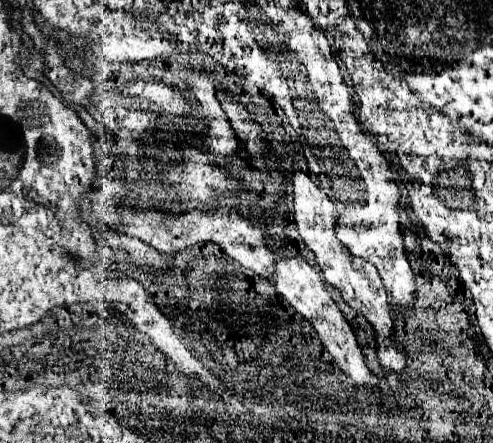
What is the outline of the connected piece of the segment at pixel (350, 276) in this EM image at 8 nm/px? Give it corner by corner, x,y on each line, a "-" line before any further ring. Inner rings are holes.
297,172
297,176
291,180
291,188
293,188
293,222
299,230
299,236
307,244
307,248
315,254
325,282
335,286
341,292
343,300
353,310
363,314
367,318
367,322
373,326
375,338
377,338
377,348
379,348
377,350
379,364
383,368
395,370
395,372
405,370
407,368
407,358
393,344
395,332
393,332
393,320
391,320
391,314
389,314
391,308
389,308
385,288
381,286
381,278
377,274
377,268
373,264
365,262
363,258
357,258
357,256
349,254
349,250
337,240
337,236
335,236
337,208
329,200
329,196
325,196
325,192
307,174

